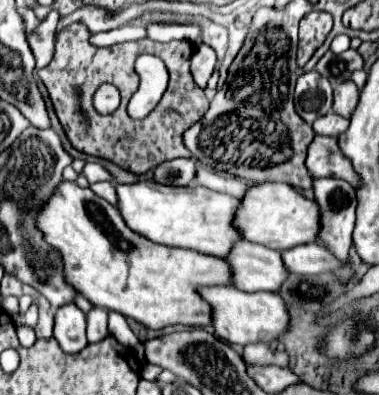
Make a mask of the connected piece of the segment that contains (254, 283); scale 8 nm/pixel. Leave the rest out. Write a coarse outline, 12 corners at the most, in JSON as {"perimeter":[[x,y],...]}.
{"perimeter":[[238,239],[224,259],[242,291],[278,291],[280,253]]}

